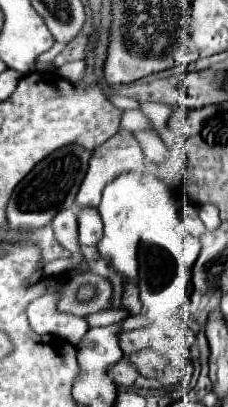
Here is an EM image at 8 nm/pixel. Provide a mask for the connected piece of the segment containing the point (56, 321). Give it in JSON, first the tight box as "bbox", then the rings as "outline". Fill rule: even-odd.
{"bbox":[26,292,88,344],"outline":[[[56,292],[44,294],[42,298],[30,302],[26,314],[36,334],[50,334],[58,338],[62,338],[64,334],[64,340],[70,344],[80,342],[80,338],[88,330],[84,318],[78,318],[74,314],[62,314],[56,308]]]}

